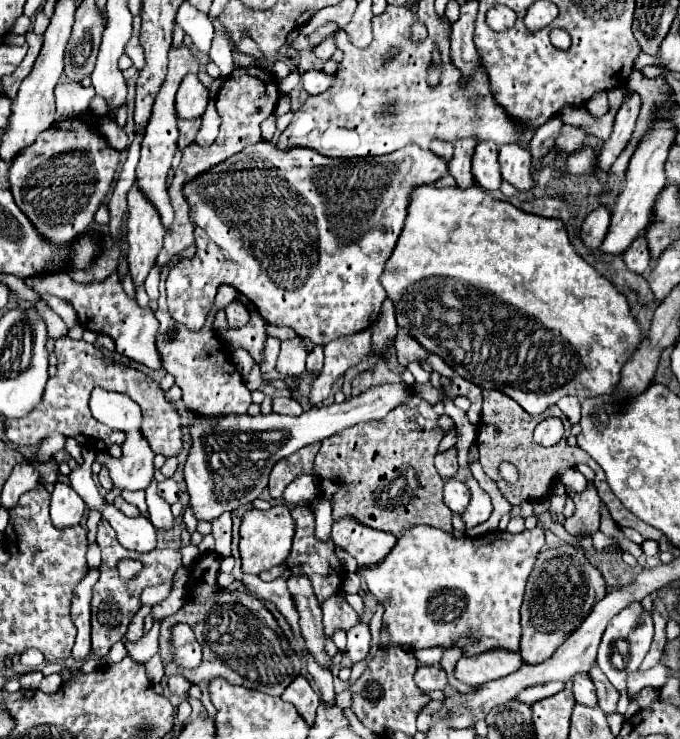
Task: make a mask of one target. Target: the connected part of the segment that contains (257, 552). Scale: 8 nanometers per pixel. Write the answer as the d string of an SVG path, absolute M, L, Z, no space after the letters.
M275 504L269 510L247 510L241 518L241 542L239 542L243 572L259 574L277 564L283 564L291 550L293 530L295 522L291 516L291 508L287 504Z

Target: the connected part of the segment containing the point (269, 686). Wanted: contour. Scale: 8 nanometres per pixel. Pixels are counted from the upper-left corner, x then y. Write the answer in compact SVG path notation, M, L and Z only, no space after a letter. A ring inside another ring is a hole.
M209 552L199 556L199 560L189 572L187 602L177 610L177 614L163 618L159 630L158 653L165 666L164 677L181 672L185 678L189 678L191 684L197 684L203 694L201 702L211 718L217 714L213 702L209 700L211 678L221 676L229 684L261 690L271 696L281 696L283 690L289 686L289 682L295 678L295 674L299 672L299 654L291 650L273 614L253 594L243 594L239 590L227 590L219 586L217 584L219 566L221 566L221 558L217 554ZM175 622L189 624L195 630L199 644L203 646L203 662L195 670L177 668L173 662L170 629Z

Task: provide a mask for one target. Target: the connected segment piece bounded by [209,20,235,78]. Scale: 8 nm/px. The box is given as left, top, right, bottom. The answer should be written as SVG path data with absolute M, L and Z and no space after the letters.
M215 20L213 26L215 26L215 38L213 38L213 48L211 48L211 52L209 52L209 58L219 66L221 78L227 78L227 74L235 68L233 58L231 58L231 46L229 46L229 42L225 40L225 34L221 34L223 28L221 28L219 20Z

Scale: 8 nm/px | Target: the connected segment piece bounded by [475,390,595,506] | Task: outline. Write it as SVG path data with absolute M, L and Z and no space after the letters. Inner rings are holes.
M483 390L483 412L481 412L481 422L477 426L477 440L475 440L475 446L479 448L479 462L483 466L483 472L499 484L503 496L513 506L521 504L523 500L535 502L535 500L549 498L551 490L553 490L553 484L557 482L557 476L559 476L561 470L575 468L577 464L587 464L587 466L593 468L595 460L578 446L569 446L565 442L565 433L559 443L549 448L539 446L539 444L533 442L535 424L539 424L549 414L551 416L559 416L564 423L565 433L571 433L572 425L563 416L559 406L551 406L547 412L531 416L513 398L509 398L507 394L499 392L499 390ZM501 460L507 460L507 462L517 466L517 470L521 472L521 480L517 484L507 484L505 480L499 478L499 470L497 468L499 468Z

